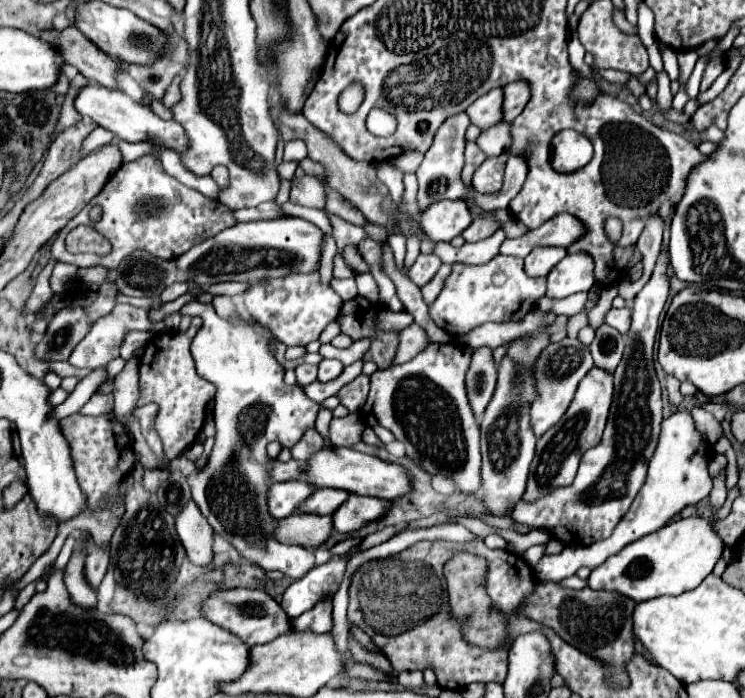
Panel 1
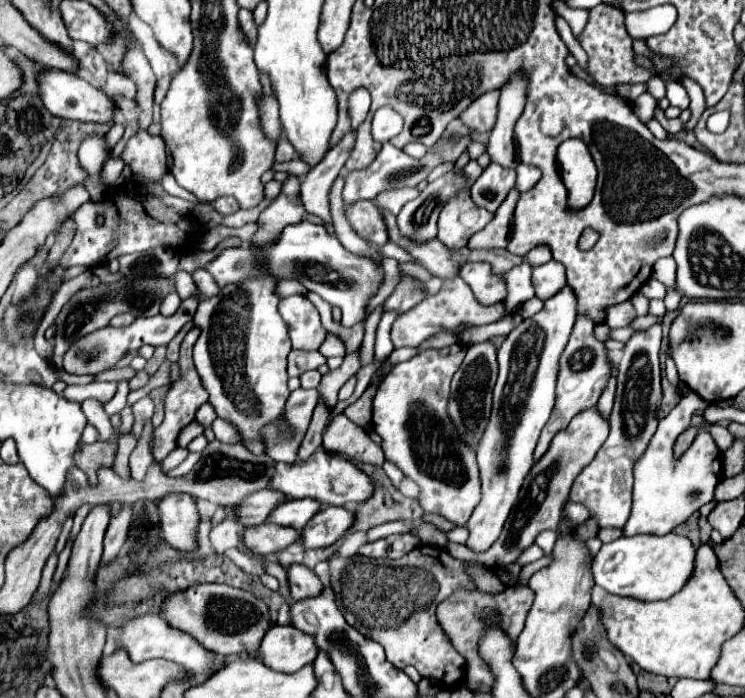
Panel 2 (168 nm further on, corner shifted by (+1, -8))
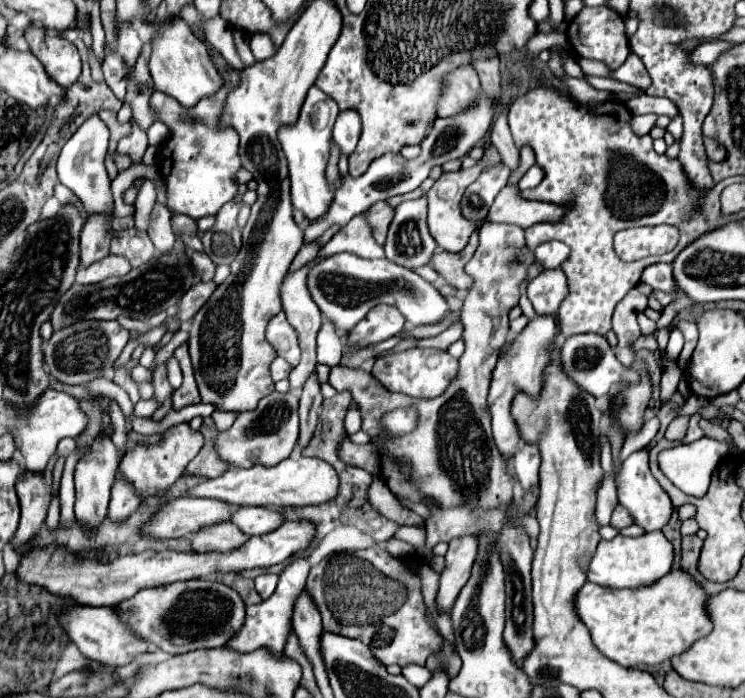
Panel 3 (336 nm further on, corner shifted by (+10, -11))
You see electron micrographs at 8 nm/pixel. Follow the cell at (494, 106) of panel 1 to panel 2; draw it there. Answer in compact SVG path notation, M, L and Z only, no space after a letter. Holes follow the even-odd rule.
M499 91L485 93L477 97L461 115L459 119L477 133L489 133L495 125L495 115L497 115L497 101L499 101Z

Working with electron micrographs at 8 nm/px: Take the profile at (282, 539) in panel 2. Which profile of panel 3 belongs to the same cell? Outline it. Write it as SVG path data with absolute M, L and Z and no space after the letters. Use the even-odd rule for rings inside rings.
M230 522L206 526L190 538L194 552L230 552L244 544L244 540L248 540L248 536L242 536L242 532L238 532Z

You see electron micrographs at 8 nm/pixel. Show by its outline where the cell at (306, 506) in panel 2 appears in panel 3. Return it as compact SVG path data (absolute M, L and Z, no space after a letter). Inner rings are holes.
M238 508L234 510L234 514L230 516L230 522L234 522L244 534L248 536L258 536L258 534L266 534L276 530L284 518L278 510L270 510L270 508Z

